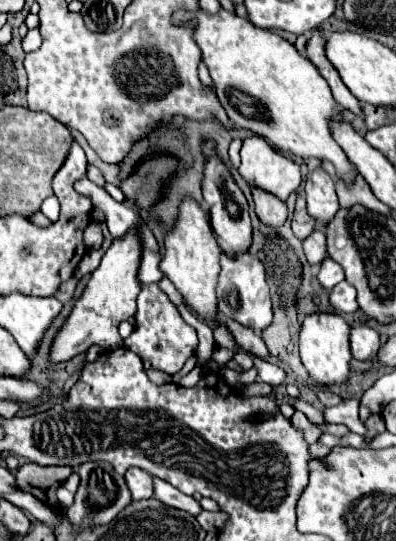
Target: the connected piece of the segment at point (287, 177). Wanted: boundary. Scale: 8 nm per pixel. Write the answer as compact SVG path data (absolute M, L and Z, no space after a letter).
M259 136L243 140L239 174L251 186L273 194L283 202L301 184L299 164L281 156Z

